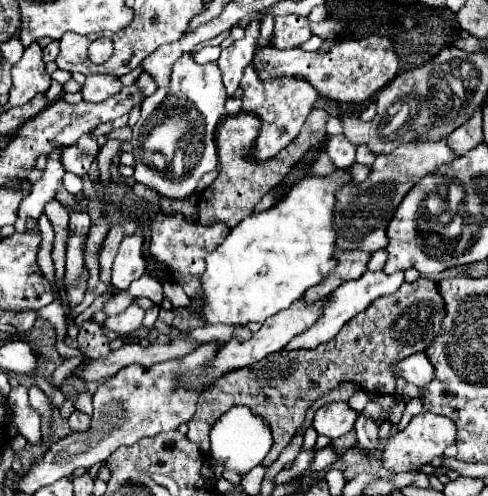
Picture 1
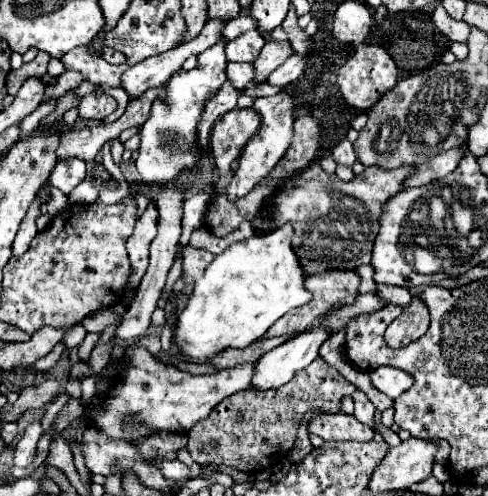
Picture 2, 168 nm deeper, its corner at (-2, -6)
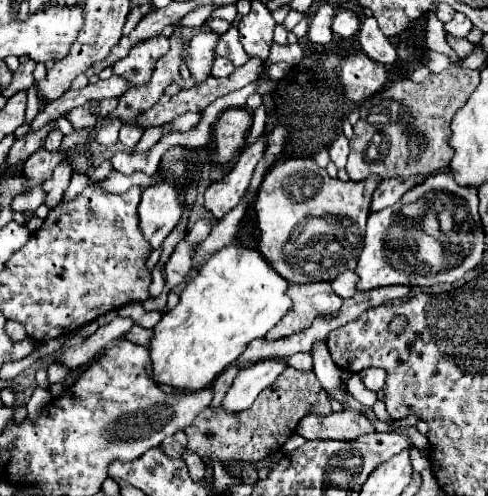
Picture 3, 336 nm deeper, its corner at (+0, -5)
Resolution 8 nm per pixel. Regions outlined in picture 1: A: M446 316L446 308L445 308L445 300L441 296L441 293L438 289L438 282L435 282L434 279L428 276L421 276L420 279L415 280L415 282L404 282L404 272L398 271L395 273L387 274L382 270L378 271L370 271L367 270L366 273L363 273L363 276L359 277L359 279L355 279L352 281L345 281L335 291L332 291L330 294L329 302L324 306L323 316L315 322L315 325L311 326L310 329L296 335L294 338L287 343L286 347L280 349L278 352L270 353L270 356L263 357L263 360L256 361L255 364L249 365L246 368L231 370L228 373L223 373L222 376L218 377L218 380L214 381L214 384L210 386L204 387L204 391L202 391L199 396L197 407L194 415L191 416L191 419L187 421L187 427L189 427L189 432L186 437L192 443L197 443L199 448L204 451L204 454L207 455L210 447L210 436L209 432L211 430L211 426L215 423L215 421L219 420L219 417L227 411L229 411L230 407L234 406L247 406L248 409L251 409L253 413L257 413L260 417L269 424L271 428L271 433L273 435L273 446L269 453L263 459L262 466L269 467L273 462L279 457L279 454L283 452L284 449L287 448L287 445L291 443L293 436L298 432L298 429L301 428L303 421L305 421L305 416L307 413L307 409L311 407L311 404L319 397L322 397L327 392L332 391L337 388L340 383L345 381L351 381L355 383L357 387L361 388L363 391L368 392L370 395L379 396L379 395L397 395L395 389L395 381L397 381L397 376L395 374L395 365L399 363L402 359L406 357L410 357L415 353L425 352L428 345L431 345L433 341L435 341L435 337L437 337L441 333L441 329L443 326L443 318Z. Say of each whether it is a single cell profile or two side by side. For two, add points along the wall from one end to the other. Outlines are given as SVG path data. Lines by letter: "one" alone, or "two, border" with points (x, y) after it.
A: two, border (403, 281), (397, 290), (375, 298), (329, 340), (313, 348), (284, 348)

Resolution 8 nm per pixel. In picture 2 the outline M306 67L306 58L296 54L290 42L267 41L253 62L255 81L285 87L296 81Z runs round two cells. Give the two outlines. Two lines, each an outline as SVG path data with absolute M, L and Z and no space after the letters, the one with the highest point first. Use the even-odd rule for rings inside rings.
M267 41L263 49L261 49L261 53L253 62L253 68L256 72L255 81L266 82L270 73L294 53L290 42Z
M291 54L284 63L281 63L277 69L273 70L267 77L268 85L285 87L292 81L296 81L302 75L306 67L306 58L299 54Z

